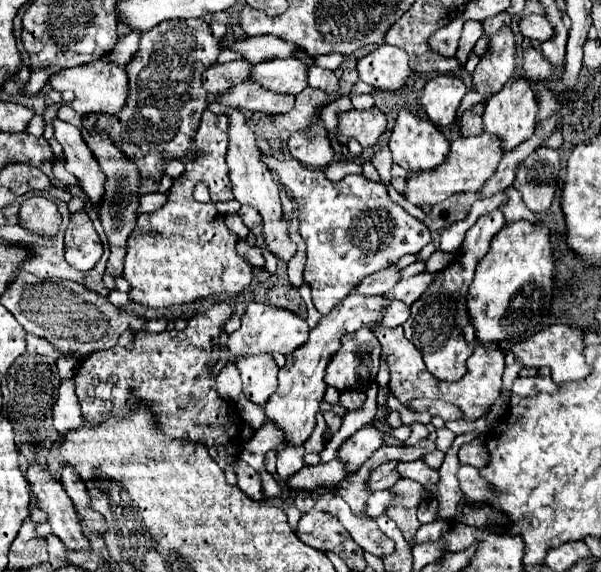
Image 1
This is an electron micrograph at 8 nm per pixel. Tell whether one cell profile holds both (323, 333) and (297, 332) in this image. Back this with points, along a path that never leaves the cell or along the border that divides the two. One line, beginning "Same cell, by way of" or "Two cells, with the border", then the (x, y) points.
Two cells, with the border (286, 357), (287, 355), (291, 355), (291, 353), (294, 352), (296, 348), (301, 348), (304, 344), (306, 344), (311, 330)

